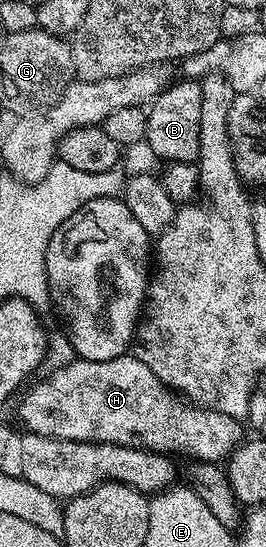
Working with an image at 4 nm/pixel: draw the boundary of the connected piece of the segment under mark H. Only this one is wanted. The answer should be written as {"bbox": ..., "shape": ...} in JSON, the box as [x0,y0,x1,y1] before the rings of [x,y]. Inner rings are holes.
{"bbox":[18,355,243,463],"shape":[[[123,355],[111,361],[84,361],[75,359],[55,368],[51,377],[38,381],[30,390],[25,390],[26,398],[18,405],[25,432],[39,433],[45,437],[55,437],[65,441],[95,441],[96,443],[116,443],[124,447],[151,449],[154,453],[184,453],[195,461],[222,463],[242,444],[243,422],[237,417],[229,417],[215,409],[204,409],[183,399],[174,390],[168,389],[140,358]]]}

